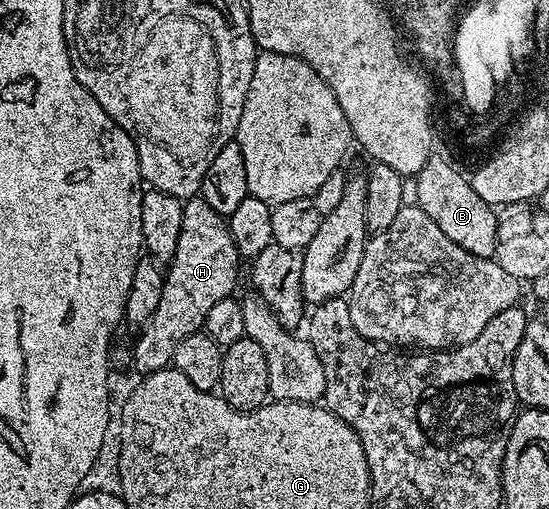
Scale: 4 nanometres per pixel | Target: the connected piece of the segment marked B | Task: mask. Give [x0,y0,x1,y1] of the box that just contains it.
[414,154,498,258]

